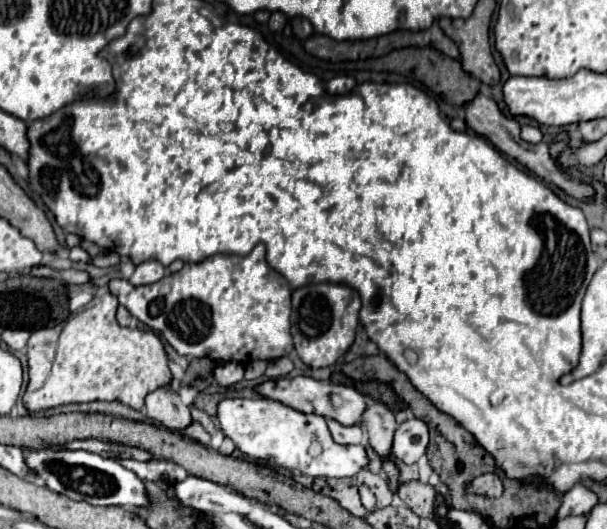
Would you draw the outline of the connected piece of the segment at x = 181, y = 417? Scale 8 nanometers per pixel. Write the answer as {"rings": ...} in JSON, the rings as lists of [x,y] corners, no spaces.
{"rings":[[[162,385],[148,393],[144,401],[144,413],[172,431],[180,431],[192,423],[190,407],[182,403],[174,385]]]}

